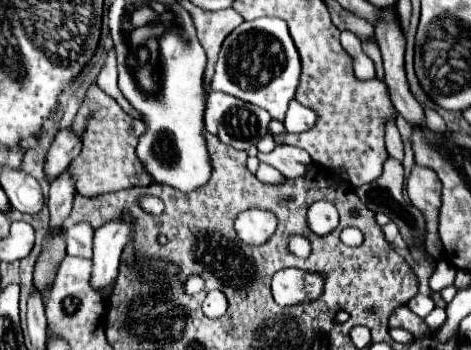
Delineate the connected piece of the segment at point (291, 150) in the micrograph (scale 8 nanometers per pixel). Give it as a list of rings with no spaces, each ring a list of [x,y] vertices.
[[[280,144],[280,146],[276,146],[276,150],[266,154],[258,152],[257,158],[260,162],[278,168],[288,178],[304,176],[306,168],[314,164],[304,150],[288,146],[288,144]]]

